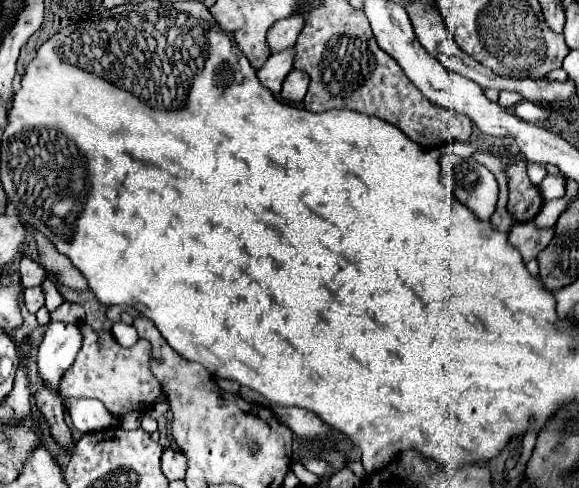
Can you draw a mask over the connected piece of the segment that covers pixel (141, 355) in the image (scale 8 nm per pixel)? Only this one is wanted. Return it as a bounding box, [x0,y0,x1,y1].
[60,325,162,417]

